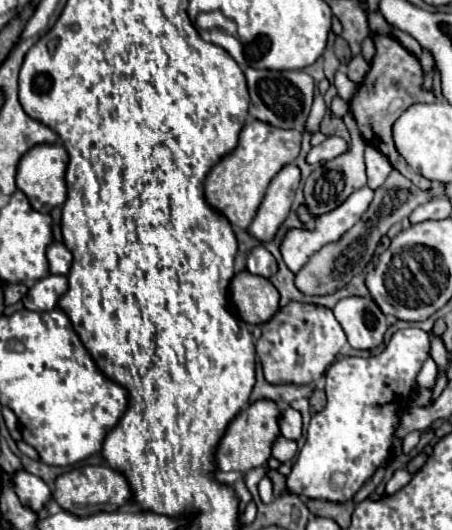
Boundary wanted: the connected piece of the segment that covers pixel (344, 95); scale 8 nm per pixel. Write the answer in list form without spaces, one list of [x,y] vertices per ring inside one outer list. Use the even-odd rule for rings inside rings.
[[[337,71],[337,73],[335,73],[335,87],[337,87],[339,97],[341,97],[345,103],[351,103],[351,95],[355,95],[357,83],[353,83],[353,81],[345,75],[345,71]]]

